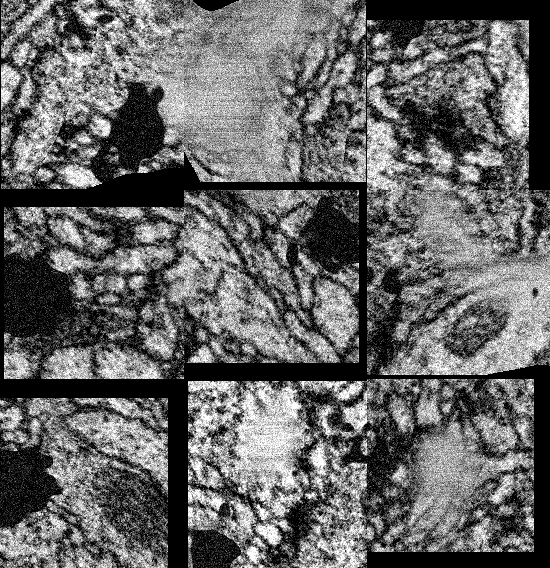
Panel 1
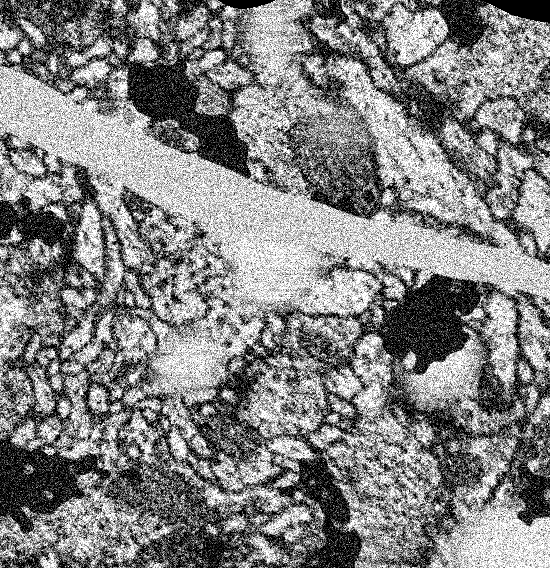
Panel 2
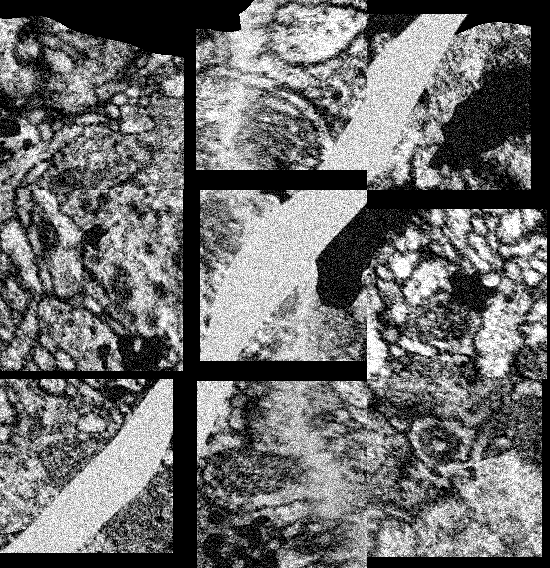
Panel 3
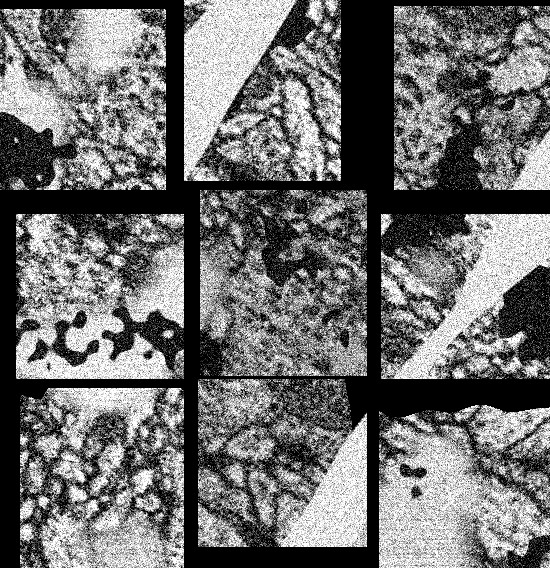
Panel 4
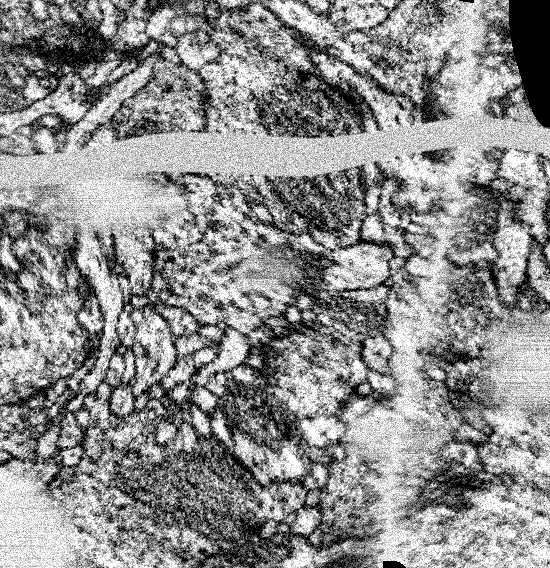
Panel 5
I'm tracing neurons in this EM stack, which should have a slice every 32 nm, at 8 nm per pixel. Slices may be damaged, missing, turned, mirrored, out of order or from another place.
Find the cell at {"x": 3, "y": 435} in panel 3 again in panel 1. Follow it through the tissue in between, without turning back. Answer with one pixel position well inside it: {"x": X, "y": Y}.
{"x": 45, "y": 36}

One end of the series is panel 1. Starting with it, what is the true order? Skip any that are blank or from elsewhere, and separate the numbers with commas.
1, 4, 2, 5, 3

